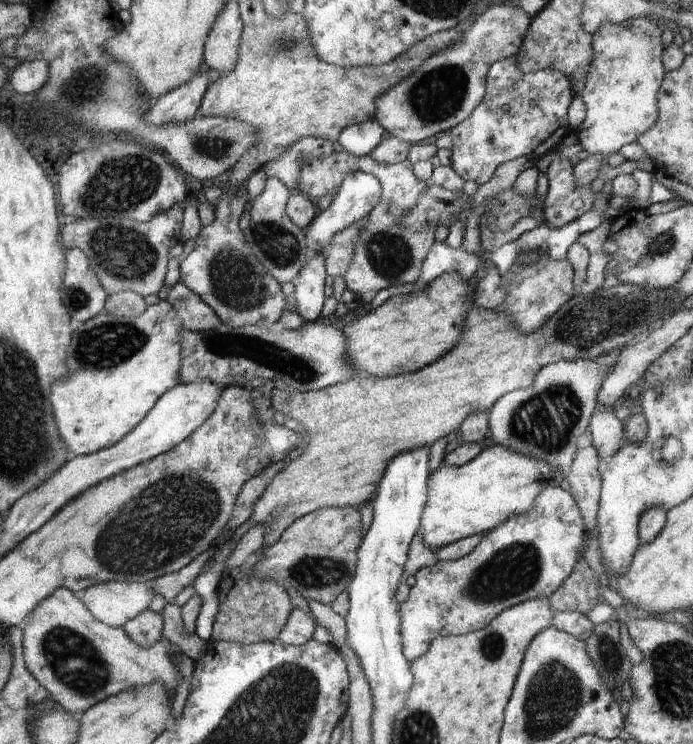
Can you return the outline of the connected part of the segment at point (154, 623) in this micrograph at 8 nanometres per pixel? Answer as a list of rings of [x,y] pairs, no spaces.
[[[148,609],[127,620],[121,627],[142,648],[148,648],[163,638],[162,617]]]

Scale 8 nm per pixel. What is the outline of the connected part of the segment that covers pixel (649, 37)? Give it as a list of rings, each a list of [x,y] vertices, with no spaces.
[[[636,17],[626,24],[607,21],[592,34],[593,57],[587,74],[585,87],[580,95],[587,106],[582,124],[575,130],[579,143],[589,155],[601,154],[610,159],[618,155],[624,146],[633,143],[657,122],[658,89],[664,80],[666,71],[662,65],[662,29],[654,20]]]

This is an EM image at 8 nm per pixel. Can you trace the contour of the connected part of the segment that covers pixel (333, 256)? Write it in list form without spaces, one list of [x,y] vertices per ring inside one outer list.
[[[360,220],[334,235],[332,242],[325,250],[324,266],[327,275],[333,277],[344,276],[344,273],[348,270],[361,226],[362,221]]]

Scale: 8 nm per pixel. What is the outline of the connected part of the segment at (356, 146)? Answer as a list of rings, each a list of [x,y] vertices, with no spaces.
[[[374,120],[344,127],[339,133],[338,141],[350,154],[363,157],[369,155],[384,136],[384,128]]]

